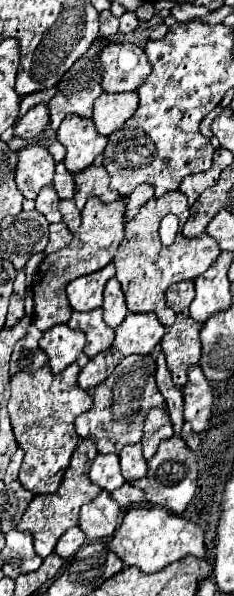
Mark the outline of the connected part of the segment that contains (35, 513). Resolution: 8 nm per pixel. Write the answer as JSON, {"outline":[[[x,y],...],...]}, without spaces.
{"outline":[[[80,440],[74,454],[72,454],[72,460],[66,468],[66,474],[62,478],[62,484],[60,488],[54,492],[54,494],[42,494],[42,496],[34,496],[34,500],[28,504],[22,520],[18,522],[18,530],[22,532],[30,532],[32,538],[34,538],[34,550],[40,558],[46,558],[48,554],[52,554],[58,538],[72,526],[78,524],[78,510],[82,504],[94,500],[102,488],[92,484],[90,478],[88,478],[88,462],[92,464],[94,456],[98,454],[96,450],[96,444],[92,440]]]}

